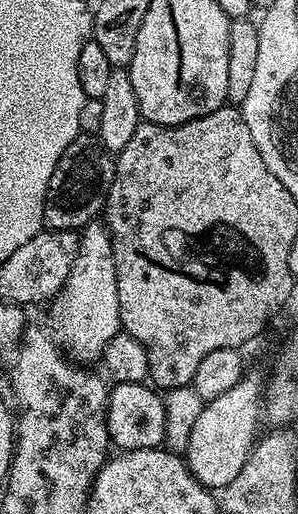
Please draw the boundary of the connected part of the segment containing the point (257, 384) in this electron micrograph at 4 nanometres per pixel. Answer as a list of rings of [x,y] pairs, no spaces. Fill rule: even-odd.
[[[251,366],[242,379],[236,381],[236,385],[232,385],[232,389],[228,389],[228,393],[209,400],[203,406],[200,418],[196,420],[196,426],[192,429],[192,437],[188,439],[188,445],[184,452],[187,469],[193,473],[196,481],[202,487],[217,489],[228,485],[236,478],[236,473],[240,473],[240,469],[244,469],[244,465],[250,459],[250,453],[254,450],[255,442],[260,435],[260,420],[264,415],[263,375],[264,371]]]

